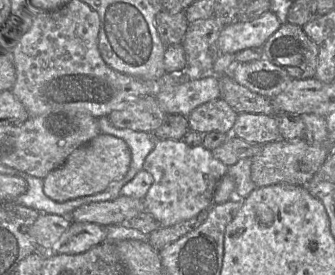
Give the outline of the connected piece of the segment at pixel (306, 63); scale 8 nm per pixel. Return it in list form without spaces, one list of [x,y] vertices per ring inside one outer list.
[[[285,23],[265,42],[261,48],[266,59],[285,70],[293,80],[315,77],[319,45],[311,40],[302,27]]]

